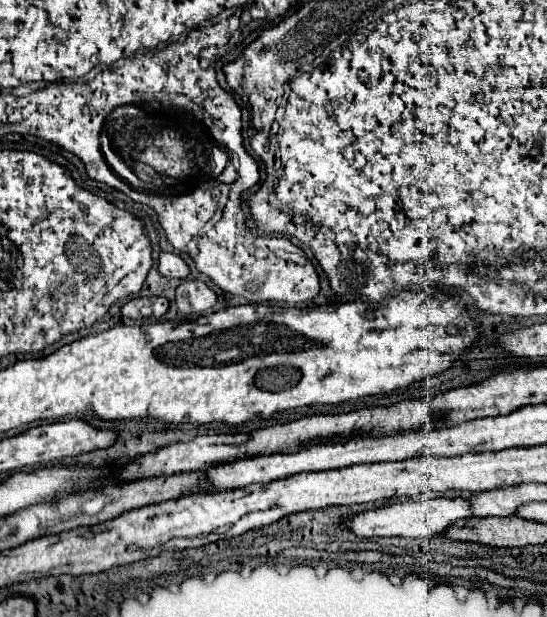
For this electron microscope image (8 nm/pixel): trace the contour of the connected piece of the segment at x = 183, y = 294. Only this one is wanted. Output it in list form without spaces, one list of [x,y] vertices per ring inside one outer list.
[[[183,280],[175,292],[177,292],[175,302],[179,312],[183,316],[193,316],[193,318],[203,316],[217,300],[215,292],[205,282],[199,280]]]

